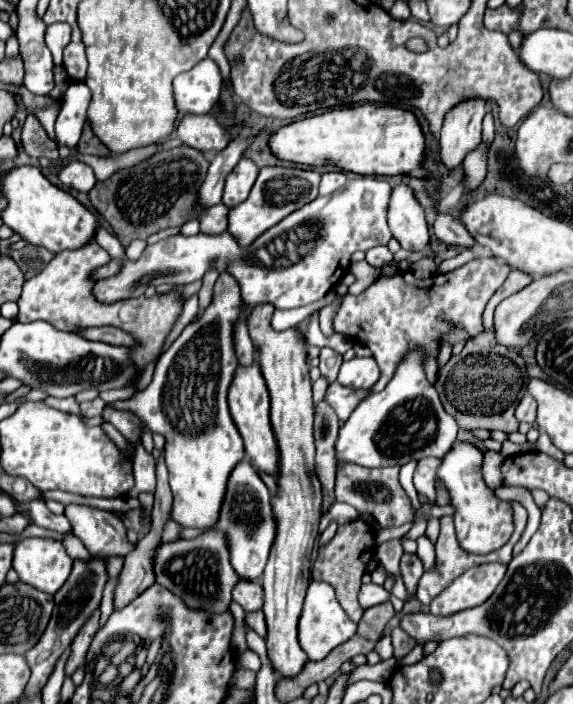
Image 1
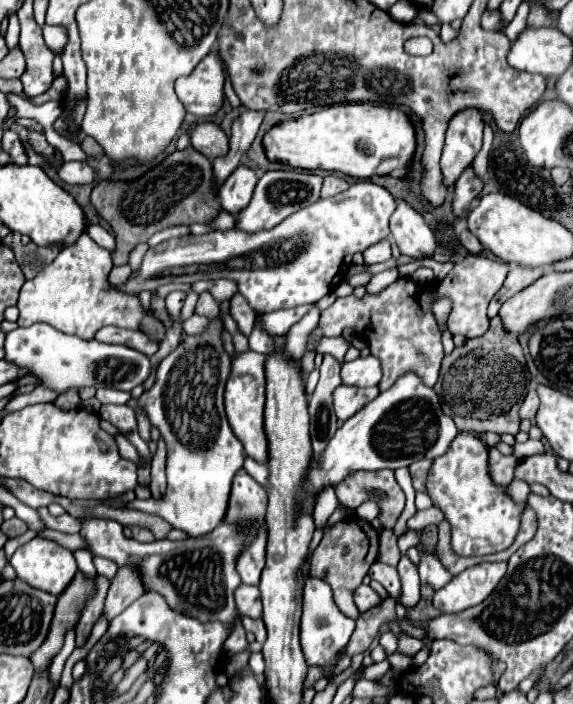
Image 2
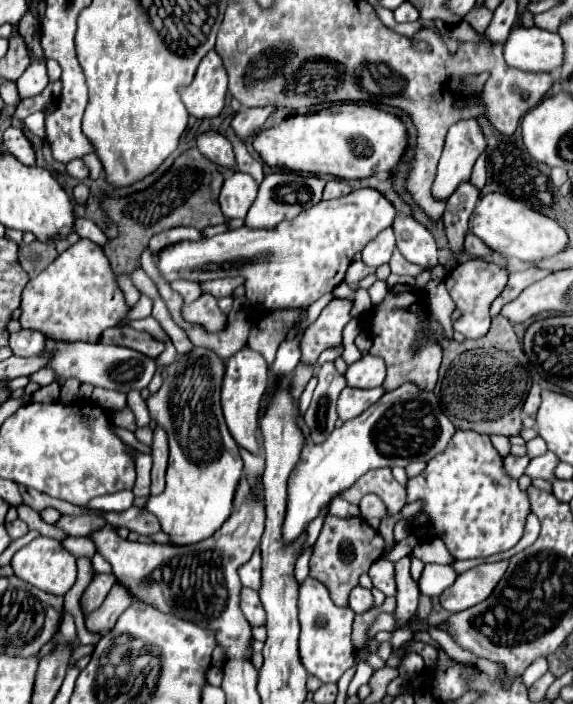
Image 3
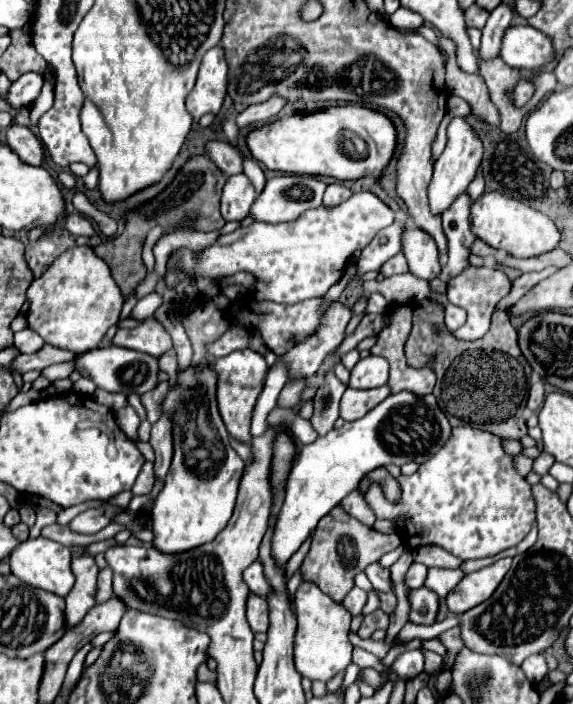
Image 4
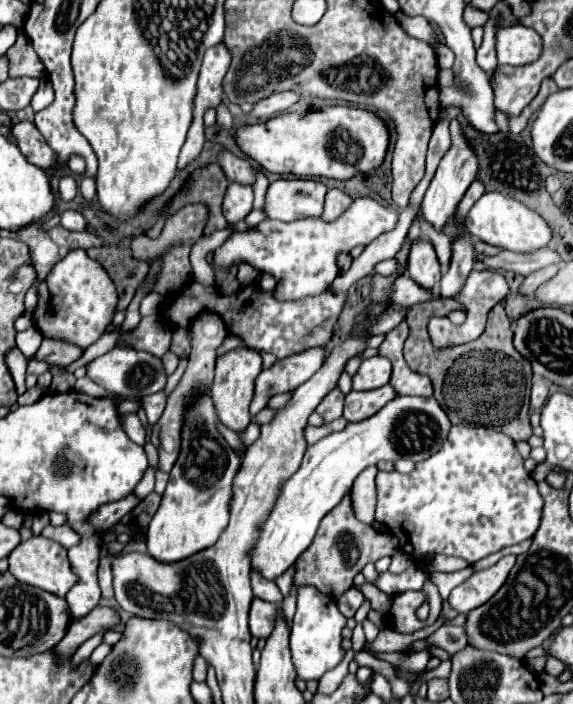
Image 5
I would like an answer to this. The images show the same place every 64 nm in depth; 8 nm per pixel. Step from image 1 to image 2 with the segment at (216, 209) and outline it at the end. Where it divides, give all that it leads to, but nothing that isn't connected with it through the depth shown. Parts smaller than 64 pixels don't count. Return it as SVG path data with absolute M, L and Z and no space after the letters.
M224 210L218 214L216 222L212 222L212 226L214 226L216 230L230 230L230 228L234 228L234 224L236 224L236 216L224 214Z

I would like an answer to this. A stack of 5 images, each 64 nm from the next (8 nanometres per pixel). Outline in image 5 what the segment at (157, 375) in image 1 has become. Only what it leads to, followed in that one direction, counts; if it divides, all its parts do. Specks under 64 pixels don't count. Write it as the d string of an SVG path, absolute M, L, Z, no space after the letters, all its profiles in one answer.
M210 396L192 400L192 406L186 412L180 458L170 472L170 482L160 508L148 526L146 548L158 562L180 562L214 546L220 532L228 524L228 502L232 498L232 480L240 468L240 456L218 434L216 422L218 418Z

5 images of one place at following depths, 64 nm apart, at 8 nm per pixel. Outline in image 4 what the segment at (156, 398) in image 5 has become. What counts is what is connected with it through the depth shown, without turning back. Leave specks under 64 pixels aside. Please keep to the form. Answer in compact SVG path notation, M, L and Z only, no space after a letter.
M161 381L157 388L141 396L141 401L147 412L147 420L154 424L162 415L161 403L169 388L168 381Z

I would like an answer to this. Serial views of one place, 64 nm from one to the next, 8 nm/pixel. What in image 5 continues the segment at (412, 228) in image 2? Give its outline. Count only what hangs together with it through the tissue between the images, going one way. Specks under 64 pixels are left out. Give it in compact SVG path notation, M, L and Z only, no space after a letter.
M424 240L420 246L412 246L412 258L408 258L408 276L426 290L434 290L440 282L440 262L430 242Z

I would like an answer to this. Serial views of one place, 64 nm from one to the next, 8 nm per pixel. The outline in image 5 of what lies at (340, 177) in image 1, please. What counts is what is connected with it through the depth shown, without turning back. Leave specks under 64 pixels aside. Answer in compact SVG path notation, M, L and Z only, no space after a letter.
M328 190L326 204L324 204L324 214L322 214L324 222L334 222L336 218L340 218L340 214L344 214L350 204L352 204L352 198L346 192Z

